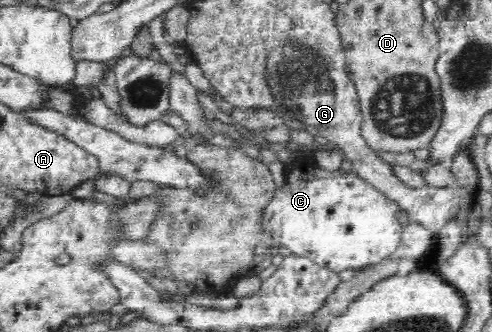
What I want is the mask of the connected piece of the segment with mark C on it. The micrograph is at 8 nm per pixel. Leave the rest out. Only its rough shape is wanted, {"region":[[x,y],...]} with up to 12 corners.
{"region":[[293,159],[263,237],[334,272],[399,248],[402,210],[354,170]]}

